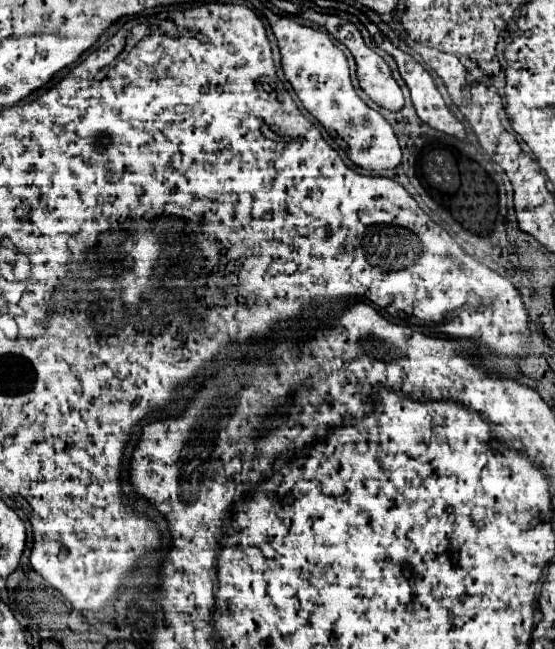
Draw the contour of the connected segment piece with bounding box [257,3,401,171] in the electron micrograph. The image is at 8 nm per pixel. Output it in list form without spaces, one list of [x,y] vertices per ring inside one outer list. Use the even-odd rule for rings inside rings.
[[[261,3],[259,11],[267,17],[271,31],[277,37],[281,63],[285,71],[285,79],[295,89],[297,97],[301,99],[303,107],[327,129],[343,140],[339,147],[349,155],[349,159],[363,167],[363,169],[393,169],[401,161],[401,147],[393,133],[389,121],[371,109],[355,91],[351,77],[349,77],[349,63],[345,53],[331,41],[325,31],[311,29],[299,25],[287,17],[275,15],[273,11],[265,9]]]

